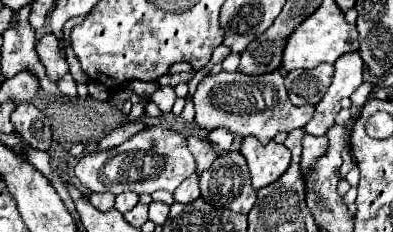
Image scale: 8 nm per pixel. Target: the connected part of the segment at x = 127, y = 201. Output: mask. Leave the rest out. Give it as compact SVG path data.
M123 192L123 194L119 194L119 196L115 198L115 208L117 208L119 212L129 212L137 202L139 202L139 196L137 196L137 194L133 194L133 192Z

